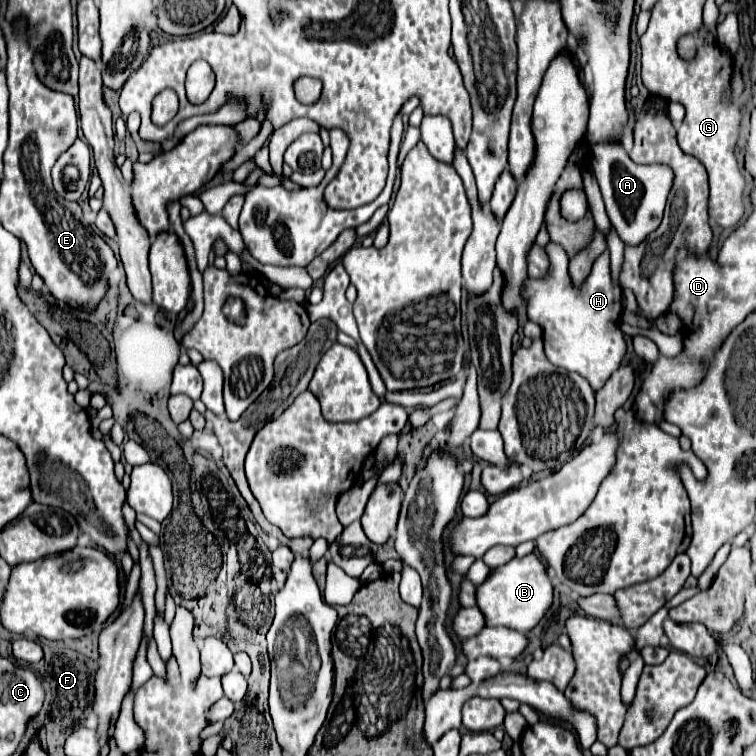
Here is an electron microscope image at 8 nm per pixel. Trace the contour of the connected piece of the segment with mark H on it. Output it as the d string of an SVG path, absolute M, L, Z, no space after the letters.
M555 242L545 246L551 272L543 280L527 278L527 292L523 302L527 304L527 318L543 330L543 350L551 364L585 376L591 388L597 392L611 378L611 374L623 364L627 344L621 332L621 286L613 282L609 270L609 252L605 250L593 264L591 276L583 284L573 284L567 264L569 256Z

